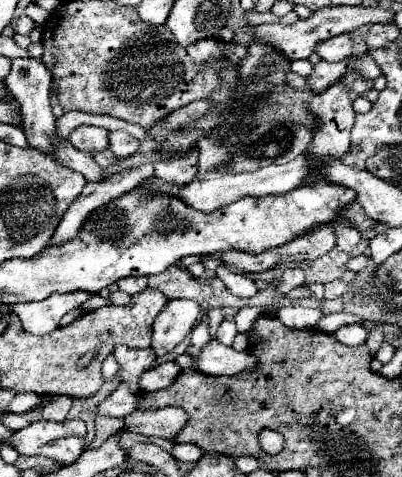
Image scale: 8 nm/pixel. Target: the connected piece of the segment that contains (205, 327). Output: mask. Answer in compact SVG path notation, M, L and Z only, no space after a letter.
M207 316L193 328L191 332L191 342L189 342L189 348L187 348L187 354L195 356L199 354L199 350L205 346L205 342L209 340L209 324L207 324Z

